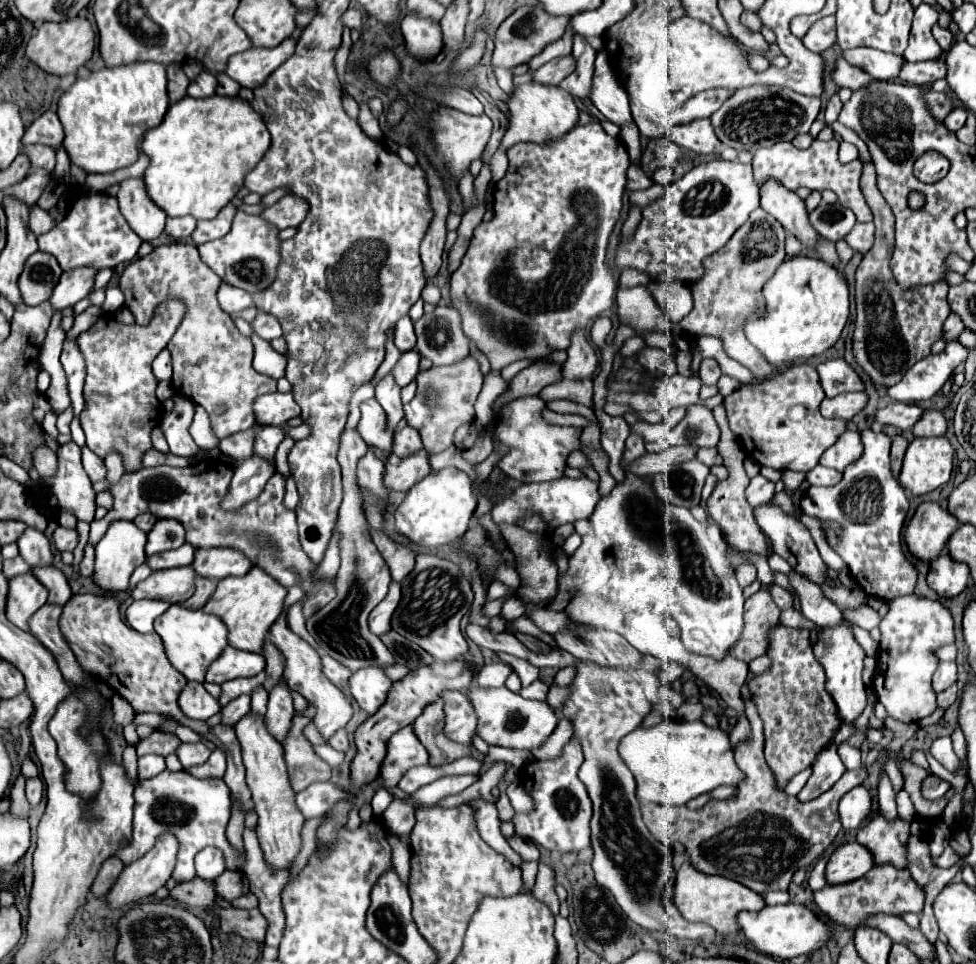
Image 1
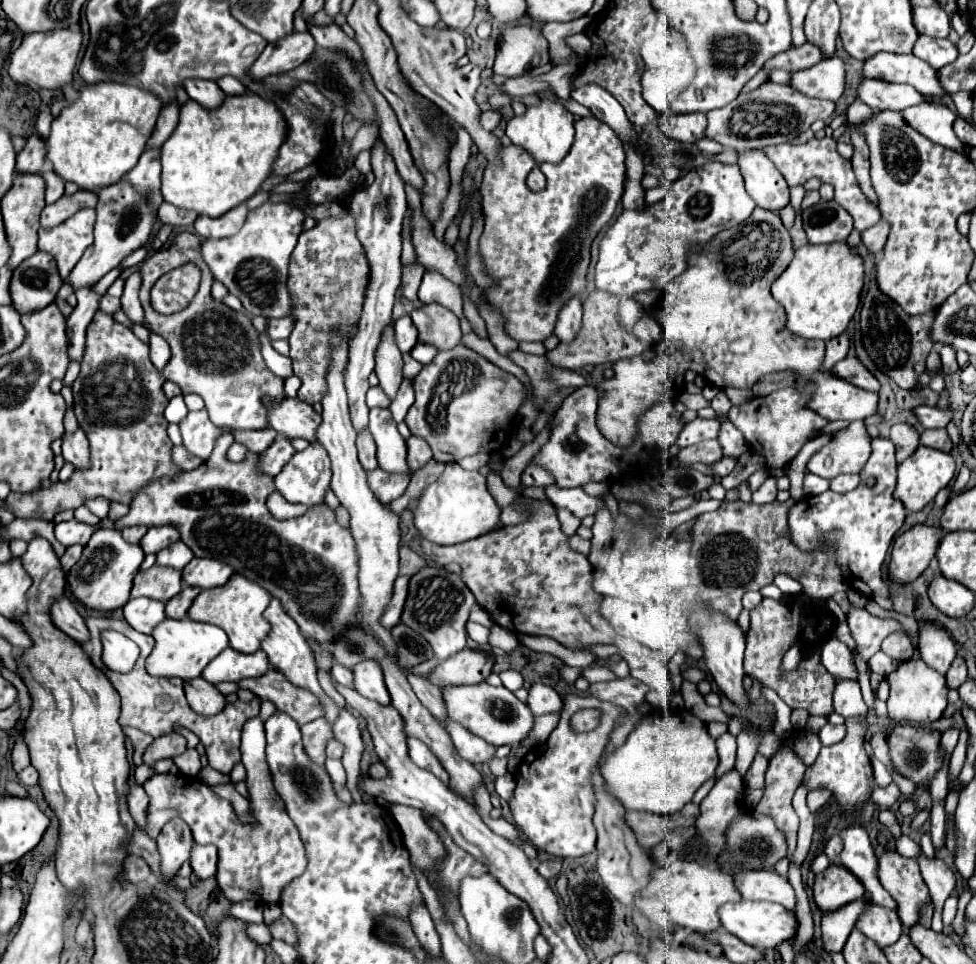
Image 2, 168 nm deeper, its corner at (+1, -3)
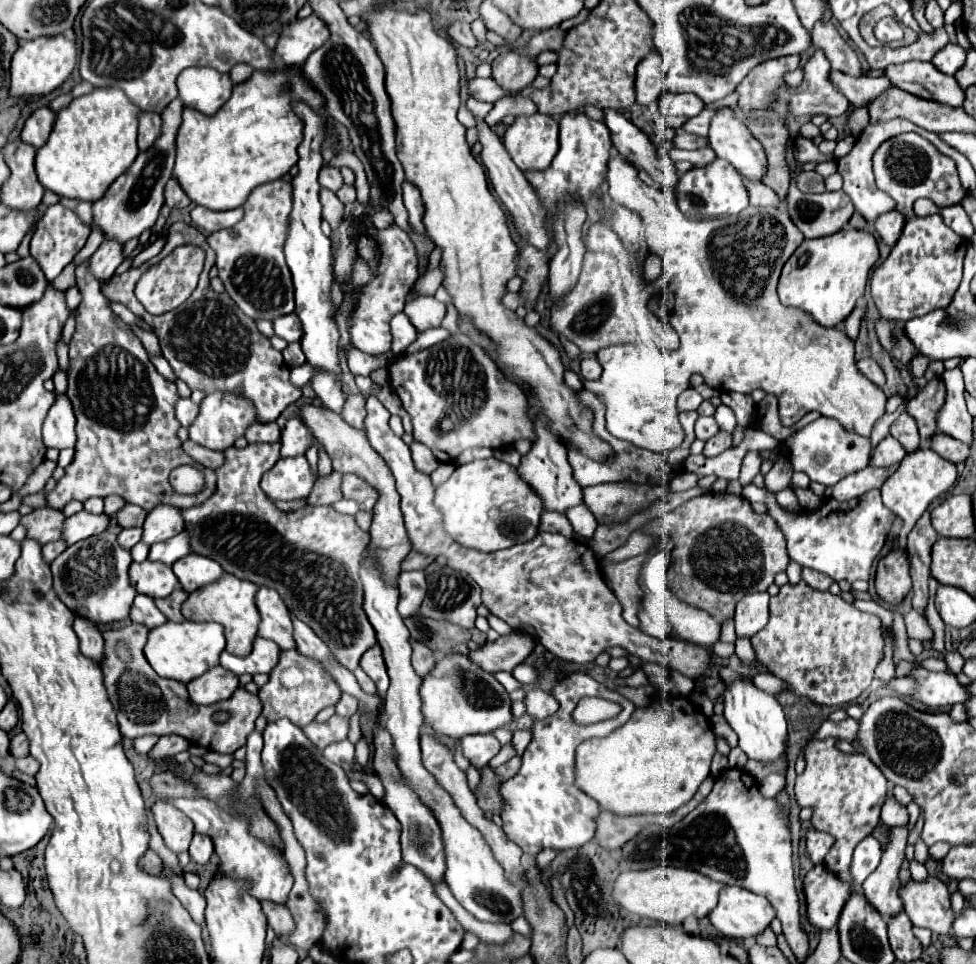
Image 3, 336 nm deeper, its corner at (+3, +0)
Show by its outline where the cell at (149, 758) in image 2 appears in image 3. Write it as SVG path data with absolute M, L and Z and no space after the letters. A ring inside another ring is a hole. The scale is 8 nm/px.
M162 736L160 740L158 740L158 744L152 748L152 752L150 752L150 756L154 758L154 760L162 760L162 758L166 758L166 756L174 756L174 754L178 754L178 752L184 752L184 750L188 750L190 748L190 742L186 740L186 738L182 738L182 736Z

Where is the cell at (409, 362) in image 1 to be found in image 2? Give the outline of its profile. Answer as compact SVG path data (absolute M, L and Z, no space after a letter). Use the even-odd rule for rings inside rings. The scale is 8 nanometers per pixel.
M416 343L414 349L410 351L410 355L412 355L416 361L420 361L420 363L428 363L428 361L432 361L436 353L438 353L436 347L428 347L428 345L424 345L424 343Z

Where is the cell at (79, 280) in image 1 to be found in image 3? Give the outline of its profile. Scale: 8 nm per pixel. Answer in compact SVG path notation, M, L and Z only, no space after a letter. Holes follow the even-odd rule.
M178 98L172 100L166 110L162 110L162 138L158 138L158 142L150 146L150 150L140 152L132 166L112 182L112 186L98 202L92 204L94 222L104 230L108 238L128 242L130 238L140 236L146 228L154 226L164 204L164 186L170 180L174 168L174 138L182 122L182 110L184 108Z

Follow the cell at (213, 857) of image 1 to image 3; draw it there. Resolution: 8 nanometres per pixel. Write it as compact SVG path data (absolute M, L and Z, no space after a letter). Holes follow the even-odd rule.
M194 834L192 844L190 844L190 858L196 864L206 864L212 854L214 854L214 846L212 846L210 838L204 834Z

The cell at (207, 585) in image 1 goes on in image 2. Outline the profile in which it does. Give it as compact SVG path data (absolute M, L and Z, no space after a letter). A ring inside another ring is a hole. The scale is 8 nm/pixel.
M184 587L176 597L172 597L168 603L166 603L166 615L168 617L176 617L176 619L184 619L192 601L196 599L196 595L200 593L198 587Z

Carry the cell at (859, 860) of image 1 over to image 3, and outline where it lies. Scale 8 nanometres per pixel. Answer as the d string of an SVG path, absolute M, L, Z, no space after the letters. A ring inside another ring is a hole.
M816 864L804 876L806 896L806 920L818 930L830 930L840 918L840 910L846 904L850 886L840 882L824 864Z

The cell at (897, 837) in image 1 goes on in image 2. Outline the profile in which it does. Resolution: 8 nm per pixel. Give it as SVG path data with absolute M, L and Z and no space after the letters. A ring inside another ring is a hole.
M884 849L884 853L878 855L878 877L880 877L882 887L896 899L896 903L898 903L898 915L902 919L902 925L906 929L912 927L918 921L920 905L930 899L930 893L928 893L928 887L922 881L918 863L914 859L908 859L904 855L900 855L896 849Z

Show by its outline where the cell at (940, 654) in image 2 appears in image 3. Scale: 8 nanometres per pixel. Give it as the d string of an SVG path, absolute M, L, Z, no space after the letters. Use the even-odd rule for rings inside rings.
M922 514L914 524L912 532L908 534L908 560L910 560L910 574L914 582L914 608L924 614L928 604L928 578L930 578L930 550L936 542L938 534L930 524L930 514Z

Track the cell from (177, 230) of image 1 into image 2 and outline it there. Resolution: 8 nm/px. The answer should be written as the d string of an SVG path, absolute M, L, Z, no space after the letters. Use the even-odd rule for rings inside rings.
M162 203L160 211L158 211L158 219L164 223L164 225L170 225L170 227L188 227L196 221L196 213L192 211L184 211L184 209L178 209L170 203Z

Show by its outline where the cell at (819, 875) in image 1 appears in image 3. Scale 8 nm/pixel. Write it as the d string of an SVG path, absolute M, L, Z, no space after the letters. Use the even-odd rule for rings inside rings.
M810 828L808 834L806 834L806 848L808 848L810 858L812 858L814 864L820 864L824 860L824 856L832 848L832 844L834 844L834 838L824 834L824 832L820 832L820 830Z

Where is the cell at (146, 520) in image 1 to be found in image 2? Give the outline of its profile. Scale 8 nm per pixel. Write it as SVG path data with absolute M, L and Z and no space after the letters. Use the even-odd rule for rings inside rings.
M136 525L136 527L128 527L128 529L124 529L122 531L122 535L124 535L124 539L126 541L132 541L132 543L140 543L140 539L144 537L144 533L148 531L148 527L146 525Z

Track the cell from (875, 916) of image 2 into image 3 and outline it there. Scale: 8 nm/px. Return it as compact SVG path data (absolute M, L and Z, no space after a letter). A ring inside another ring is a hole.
M894 826L888 832L888 844L884 848L880 866L866 878L862 884L864 896L868 902L882 914L882 918L890 918L902 912L902 898L900 898L900 866L906 858L906 838L908 830L904 826Z

